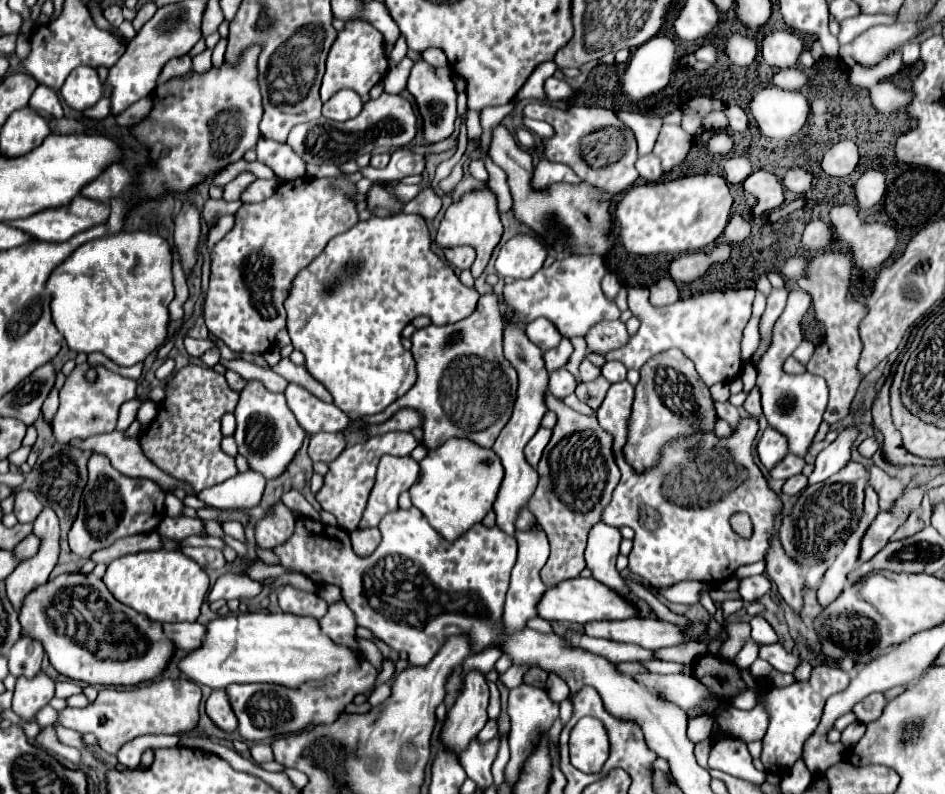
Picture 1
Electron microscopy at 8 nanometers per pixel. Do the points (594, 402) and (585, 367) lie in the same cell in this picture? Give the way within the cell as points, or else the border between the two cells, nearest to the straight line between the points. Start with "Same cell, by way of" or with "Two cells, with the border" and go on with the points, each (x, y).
Two cells, with the border (579, 381), (588, 382), (594, 380), (595, 378), (598, 378), (598, 373), (600, 373)

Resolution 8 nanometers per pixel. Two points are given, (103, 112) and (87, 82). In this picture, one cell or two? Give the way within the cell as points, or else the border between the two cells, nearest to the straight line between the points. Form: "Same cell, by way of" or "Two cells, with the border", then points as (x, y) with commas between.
Two cells, with the border (82, 113), (87, 108), (91, 108), (91, 106), (94, 106), (106, 94)

